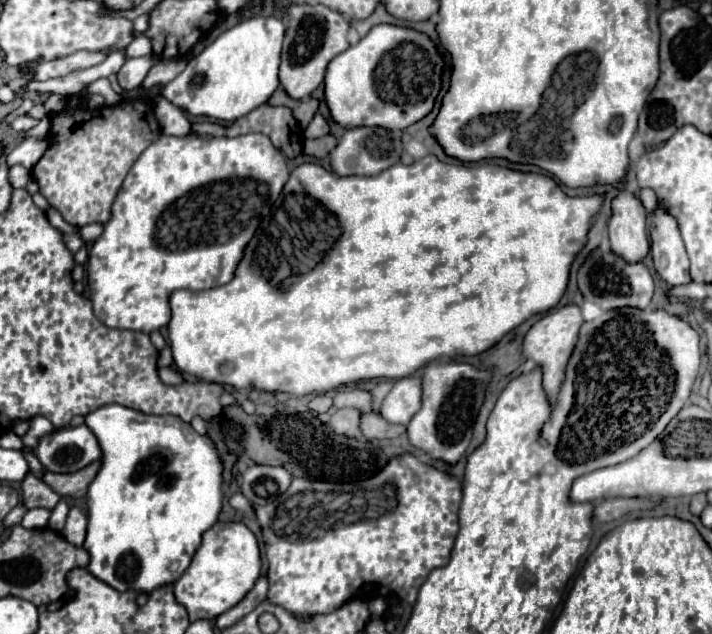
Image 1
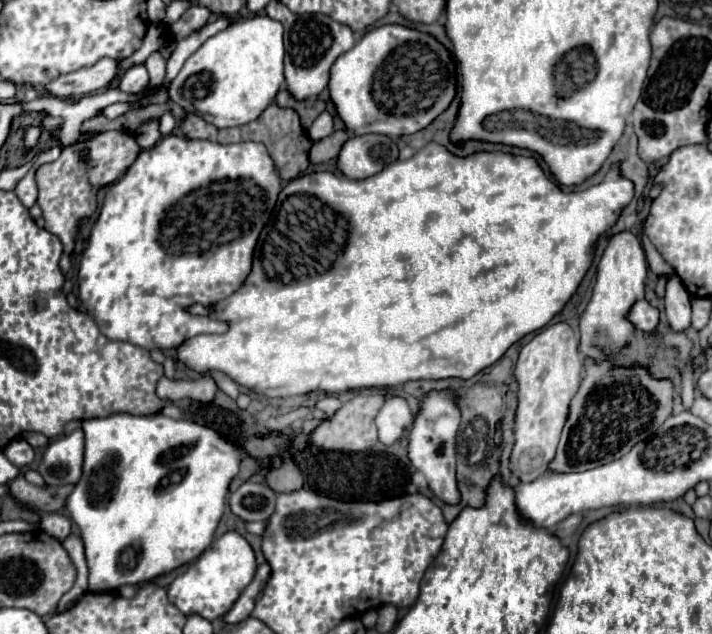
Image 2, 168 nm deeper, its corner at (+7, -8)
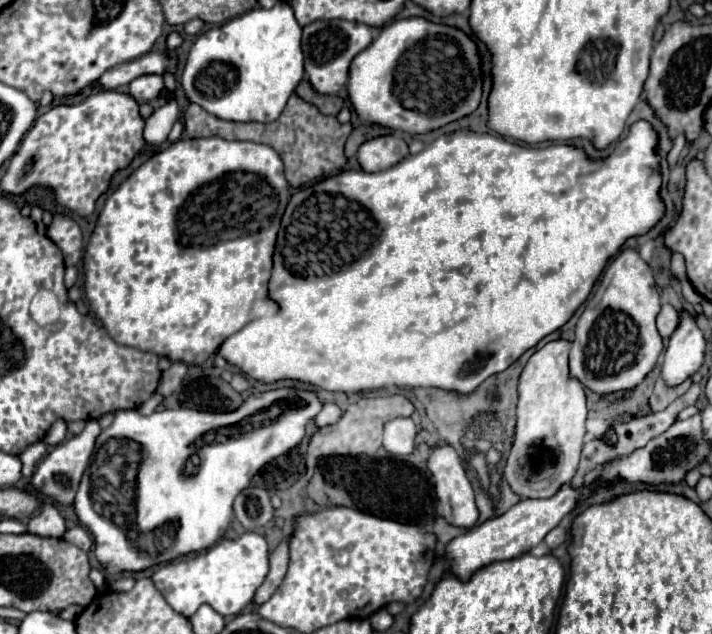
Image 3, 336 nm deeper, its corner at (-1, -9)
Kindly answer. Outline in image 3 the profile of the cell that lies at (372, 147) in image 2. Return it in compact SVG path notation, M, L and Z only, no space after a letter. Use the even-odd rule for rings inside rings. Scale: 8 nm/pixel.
M378 136L364 142L358 150L358 162L366 172L380 172L408 156L408 144L394 136Z

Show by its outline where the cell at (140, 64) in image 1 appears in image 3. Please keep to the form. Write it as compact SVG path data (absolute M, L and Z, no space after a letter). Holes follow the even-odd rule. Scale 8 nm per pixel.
M146 74L146 76L140 76L130 82L130 96L138 104L144 104L144 102L158 98L162 90L164 90L164 80L158 74Z

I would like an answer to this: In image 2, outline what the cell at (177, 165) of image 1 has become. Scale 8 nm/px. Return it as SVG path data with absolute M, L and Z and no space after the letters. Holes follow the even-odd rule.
M168 135L164 139L160 139L152 149L142 151L138 155L138 159L134 161L134 165L108 189L106 197L104 197L104 205L100 209L100 217L96 221L96 225L92 227L90 239L88 239L88 247L82 253L82 261L80 261L80 271L78 271L78 297L82 301L82 305L86 307L88 315L94 319L94 323L98 325L98 329L108 337L108 339L116 339L116 341L128 341L132 345L144 347L144 349L174 349L178 347L184 339L194 337L198 333L224 333L228 329L226 323L216 323L210 317L192 317L184 311L186 305L190 303L202 303L202 305L212 305L228 295L232 295L248 277L250 273L250 265L252 265L252 251L254 245L258 241L258 235L262 231L262 227L266 225L268 217L270 217L270 209L274 209L276 205L276 197L280 193L282 185L280 185L280 177L274 169L274 163L264 147L264 143L232 143L232 145L220 145L220 143L212 143L212 141L192 141L186 137L178 137L178 135Z

